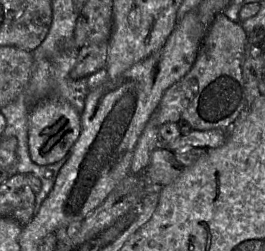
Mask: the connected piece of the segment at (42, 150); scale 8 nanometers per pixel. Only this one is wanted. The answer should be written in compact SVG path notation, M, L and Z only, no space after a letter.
M52 94L32 106L28 117L28 145L31 160L42 166L56 163L69 156L80 135L81 115L66 100Z

